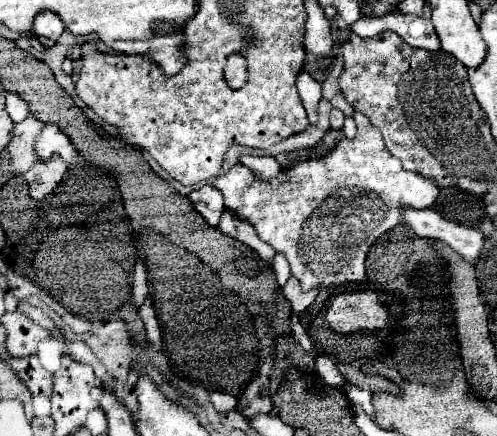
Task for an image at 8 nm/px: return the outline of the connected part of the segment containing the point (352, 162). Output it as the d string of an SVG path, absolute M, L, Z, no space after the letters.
M354 112L352 118L358 126L356 138L344 138L328 156L320 160L304 160L288 170L280 170L280 174L272 180L254 180L252 172L242 164L236 164L224 176L216 178L216 188L224 194L224 206L254 224L260 238L274 246L276 252L286 254L292 274L302 282L304 290L312 286L362 282L366 278L364 258L368 254L368 248L384 232L394 228L396 222L402 220L400 208L430 208L436 204L436 198L440 194L440 186L434 182L434 178L402 168L400 160L386 150L380 132L370 124L368 118L364 118L362 112Z

